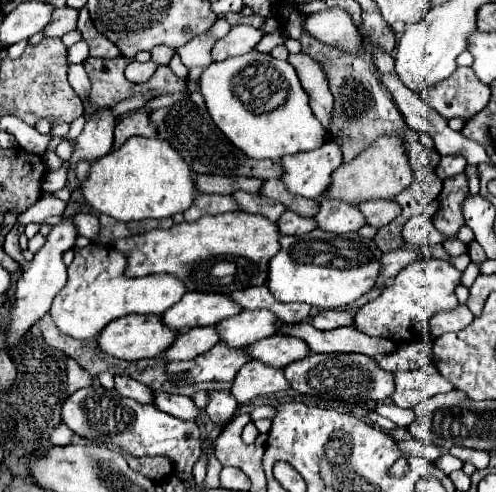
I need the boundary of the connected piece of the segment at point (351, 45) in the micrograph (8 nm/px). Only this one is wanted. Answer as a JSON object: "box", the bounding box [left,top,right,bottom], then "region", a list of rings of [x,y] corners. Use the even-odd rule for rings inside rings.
{"box":[304,9,362,51],"region":[[[342,9],[314,13],[306,19],[304,27],[312,37],[344,51],[358,51],[362,47],[362,39],[356,31],[356,25],[352,23],[350,15]]]}

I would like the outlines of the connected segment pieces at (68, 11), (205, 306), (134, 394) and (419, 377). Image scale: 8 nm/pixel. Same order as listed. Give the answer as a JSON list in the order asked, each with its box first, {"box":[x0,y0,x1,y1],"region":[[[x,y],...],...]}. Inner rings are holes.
[{"box":[44,7,78,37],"region":[[[72,7],[56,9],[54,15],[50,17],[50,23],[44,27],[44,37],[62,37],[64,33],[76,29],[76,19],[78,19],[76,9]]]},{"box":[160,293,242,331],"region":[[[186,293],[174,307],[160,315],[162,323],[172,331],[216,325],[242,309],[226,295],[218,293]]]},{"box":[116,375,154,405],"region":[[[116,375],[116,391],[122,395],[122,397],[128,397],[128,399],[134,399],[138,403],[144,403],[144,405],[152,405],[154,403],[154,393],[150,387],[126,377],[126,375]]]},{"box":[392,363,454,407],"region":[[[426,363],[414,371],[394,371],[394,393],[392,401],[398,407],[414,407],[420,401],[430,399],[432,395],[446,393],[454,389],[434,367],[434,363]]]}]

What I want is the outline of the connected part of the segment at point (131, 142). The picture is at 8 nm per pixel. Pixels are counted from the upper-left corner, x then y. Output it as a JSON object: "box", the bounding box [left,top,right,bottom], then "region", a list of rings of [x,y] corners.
{"box":[80,137,196,221],"region":[[[130,137],[122,149],[114,149],[102,159],[92,163],[88,177],[80,181],[80,195],[82,195],[82,203],[96,213],[110,215],[116,221],[138,221],[138,219],[148,219],[148,217],[162,219],[162,217],[172,217],[174,213],[182,213],[184,209],[192,205],[196,189],[192,183],[190,167],[180,157],[180,153],[174,147],[170,147],[170,143],[162,139]]]}

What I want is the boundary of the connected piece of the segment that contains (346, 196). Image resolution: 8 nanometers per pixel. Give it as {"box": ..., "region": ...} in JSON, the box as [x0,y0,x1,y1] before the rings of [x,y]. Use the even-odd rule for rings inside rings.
{"box":[322,135,412,205],"region":[[[384,135],[376,143],[372,143],[366,151],[362,151],[352,163],[342,163],[330,181],[330,187],[322,195],[322,199],[338,199],[350,205],[360,205],[370,199],[392,199],[402,189],[406,189],[412,181],[408,157],[402,147],[402,139],[394,135]]]}

